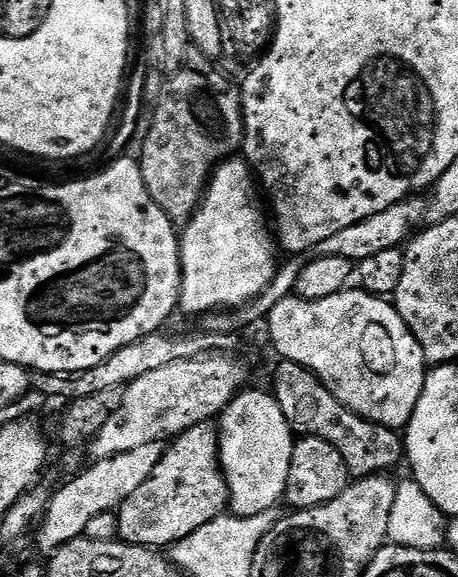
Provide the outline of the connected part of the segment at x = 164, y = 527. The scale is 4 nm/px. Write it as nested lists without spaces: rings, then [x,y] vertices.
[[[204,421],[175,438],[159,459],[155,471],[151,471],[151,475],[143,483],[143,487],[131,491],[129,498],[116,510],[119,537],[129,545],[172,547],[187,539],[187,535],[199,531],[199,527],[207,527],[207,523],[222,516],[228,509],[229,488],[225,482],[225,472],[221,470],[219,429],[213,421]]]

